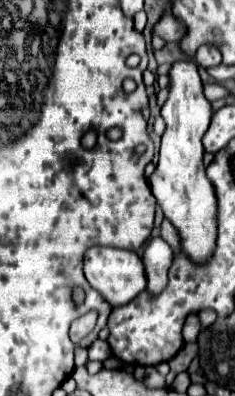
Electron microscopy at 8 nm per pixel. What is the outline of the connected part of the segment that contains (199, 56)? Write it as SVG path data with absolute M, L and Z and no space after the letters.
M200 47L198 51L196 51L196 61L198 61L198 65L202 65L202 67L214 67L214 65L218 65L218 49L216 47Z

